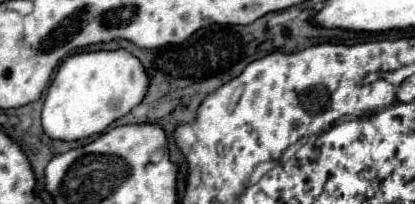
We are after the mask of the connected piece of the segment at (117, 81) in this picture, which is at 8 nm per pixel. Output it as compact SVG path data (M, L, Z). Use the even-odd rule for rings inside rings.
M89 50L71 54L57 70L45 96L41 120L43 130L53 140L81 140L105 132L109 124L125 116L145 98L151 76L131 52L119 50Z

